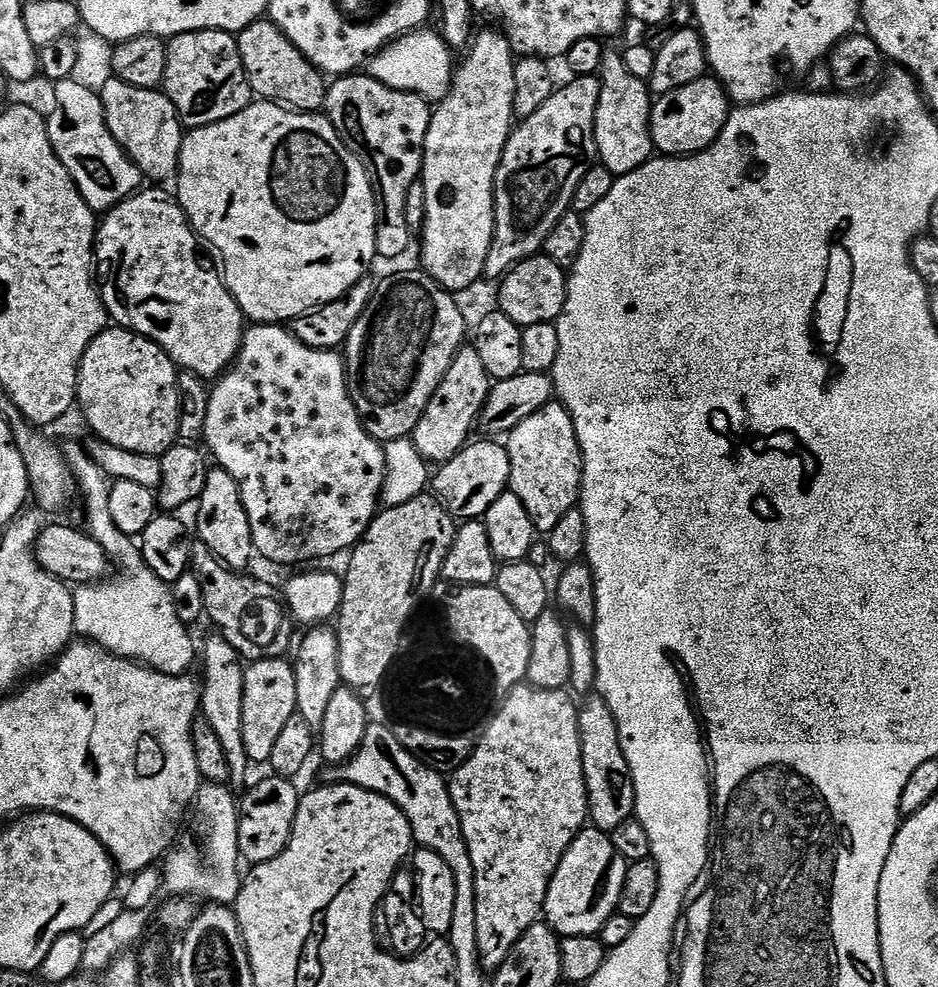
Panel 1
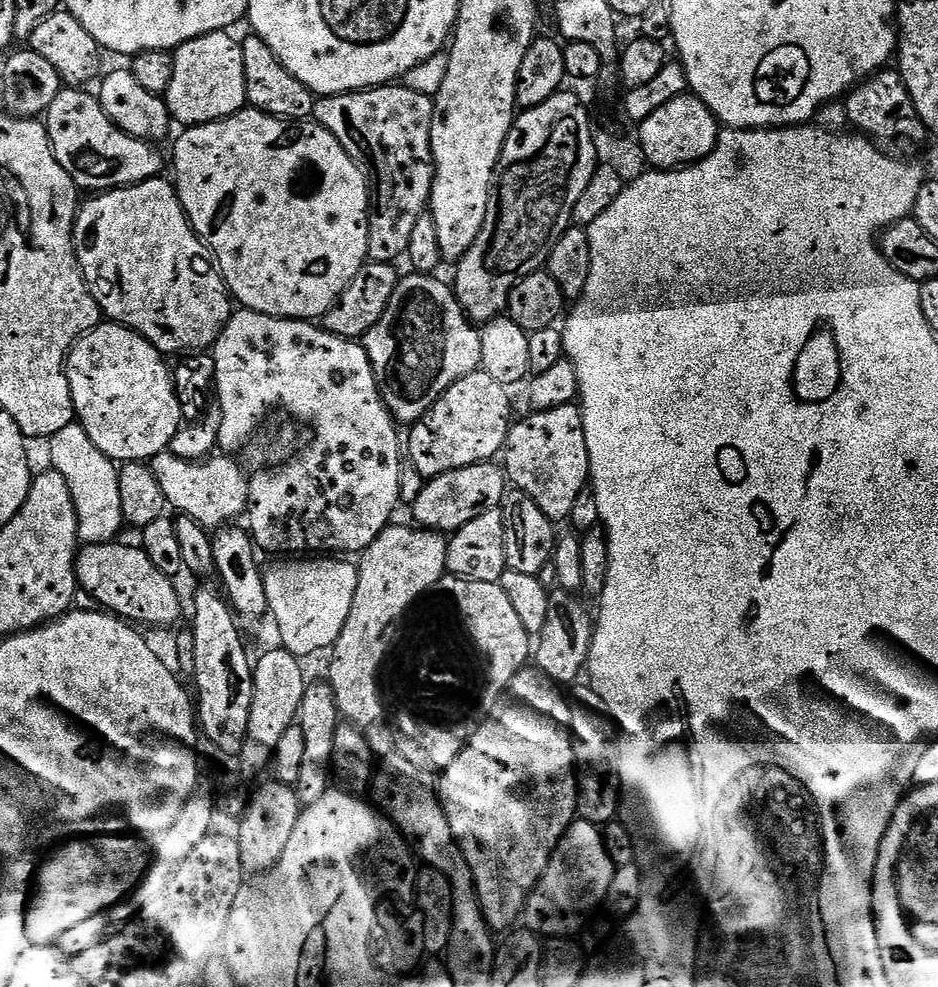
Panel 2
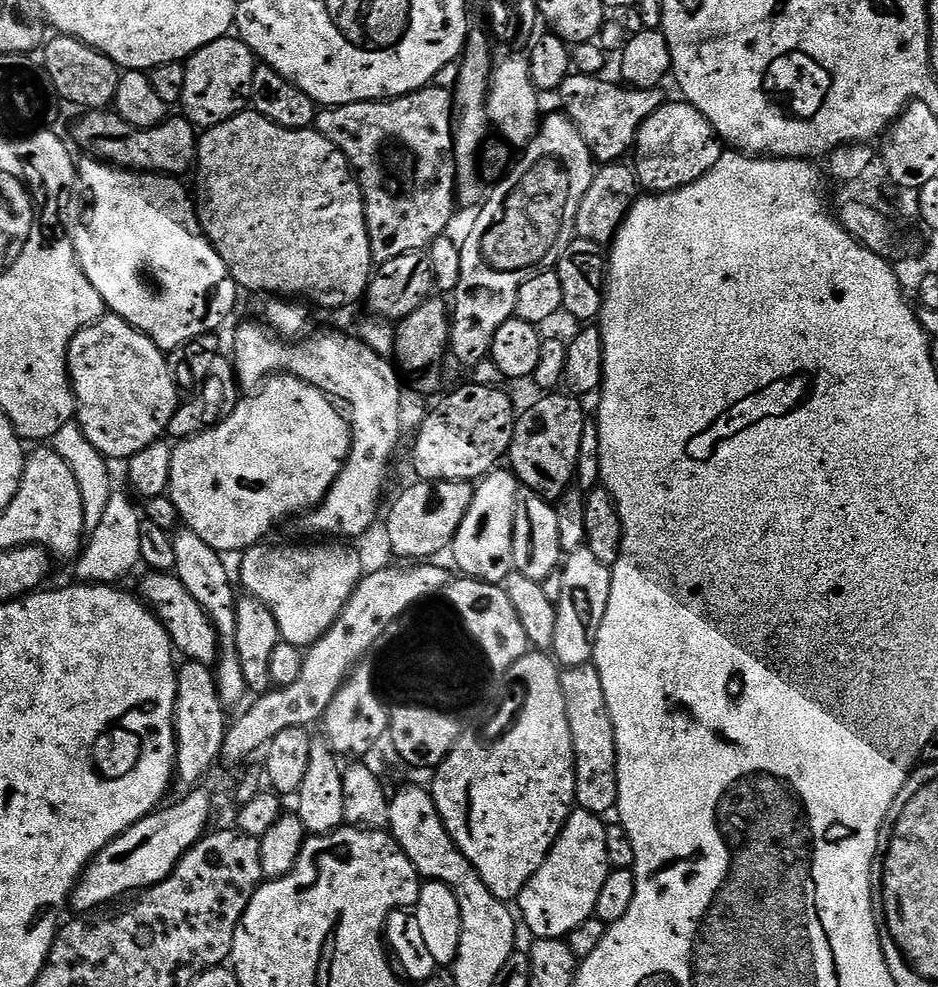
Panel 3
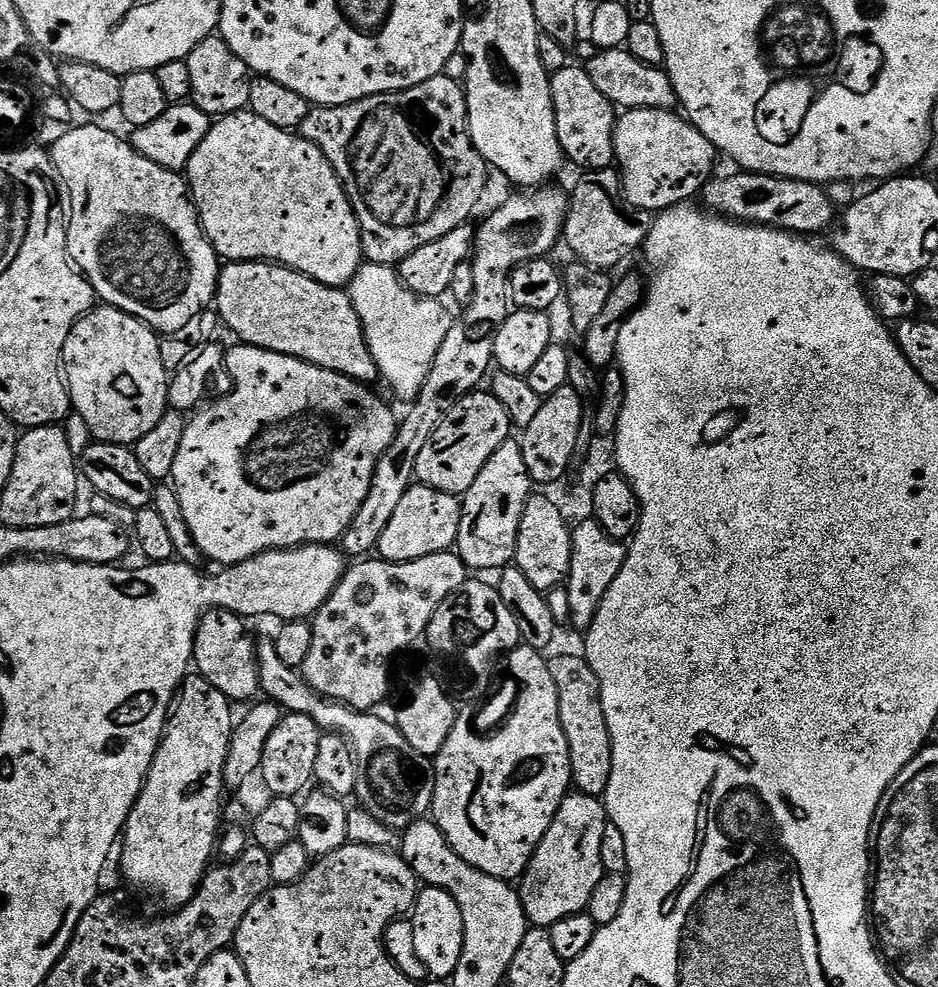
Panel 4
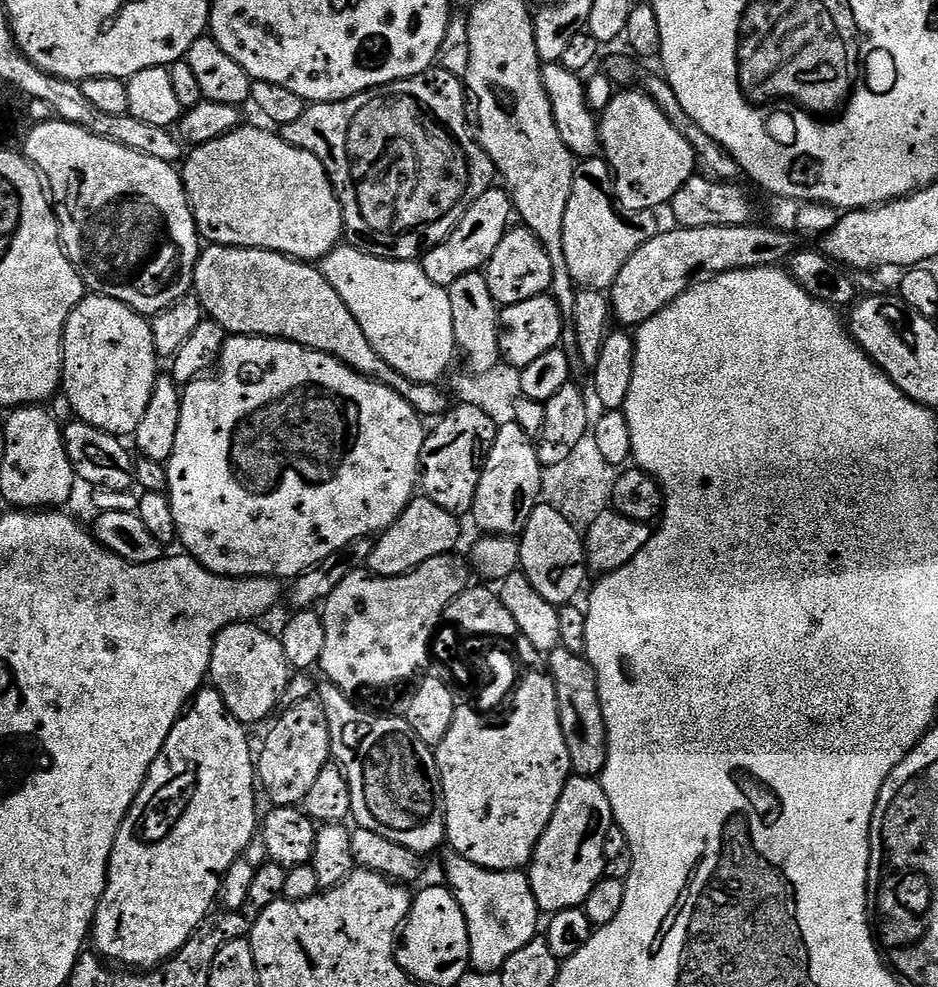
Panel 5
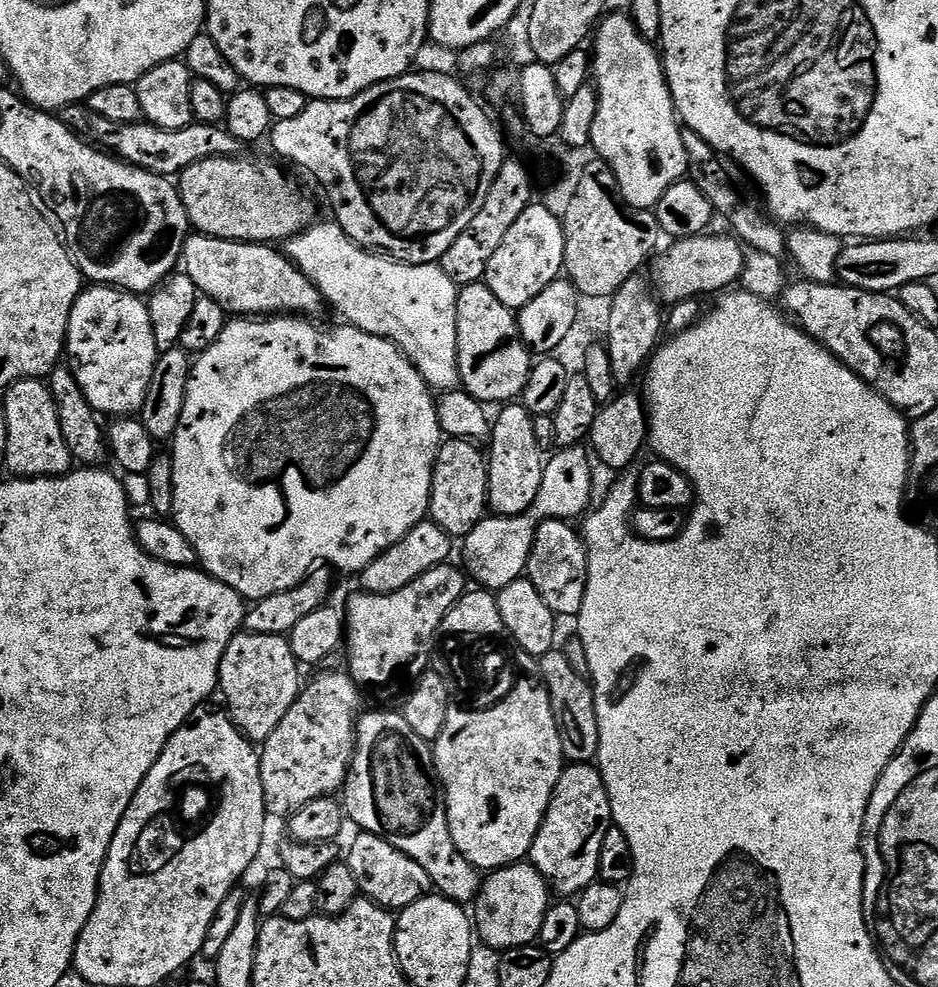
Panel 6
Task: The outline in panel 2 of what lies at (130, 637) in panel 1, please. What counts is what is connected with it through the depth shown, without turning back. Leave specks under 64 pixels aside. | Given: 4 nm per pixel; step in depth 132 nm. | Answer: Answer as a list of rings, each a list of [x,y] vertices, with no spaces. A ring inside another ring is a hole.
[[[78,422],[66,426],[66,430],[58,430],[47,441],[48,456],[52,459],[51,467],[66,478],[70,492],[74,498],[78,514],[78,530],[81,537],[90,538],[91,543],[107,544],[115,541],[120,527],[126,521],[122,514],[122,493],[118,487],[120,469],[117,461],[111,460],[94,442],[90,442],[90,434]]]

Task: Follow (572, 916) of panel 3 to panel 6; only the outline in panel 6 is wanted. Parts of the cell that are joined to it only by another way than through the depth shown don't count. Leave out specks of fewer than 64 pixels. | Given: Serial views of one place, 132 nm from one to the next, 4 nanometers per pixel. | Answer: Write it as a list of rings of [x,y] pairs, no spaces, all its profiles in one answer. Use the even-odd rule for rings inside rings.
[[[569,763],[564,769],[562,778],[558,778],[558,786],[552,795],[550,806],[544,815],[542,826],[532,843],[530,862],[543,874],[553,893],[561,892],[561,897],[572,898],[583,892],[586,886],[597,883],[598,854],[602,854],[602,838],[606,838],[606,830],[613,827],[610,798],[604,785],[604,779],[595,763]]]

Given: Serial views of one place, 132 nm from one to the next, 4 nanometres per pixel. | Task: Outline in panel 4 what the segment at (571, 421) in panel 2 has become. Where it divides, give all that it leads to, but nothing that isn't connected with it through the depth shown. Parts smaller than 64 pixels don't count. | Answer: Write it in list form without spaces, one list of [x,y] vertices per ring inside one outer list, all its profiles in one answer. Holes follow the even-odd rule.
[[[569,386],[558,390],[541,403],[534,422],[523,425],[524,436],[519,437],[522,458],[537,485],[543,486],[569,475],[568,467],[576,456],[580,431],[584,428],[584,400],[577,388]]]

